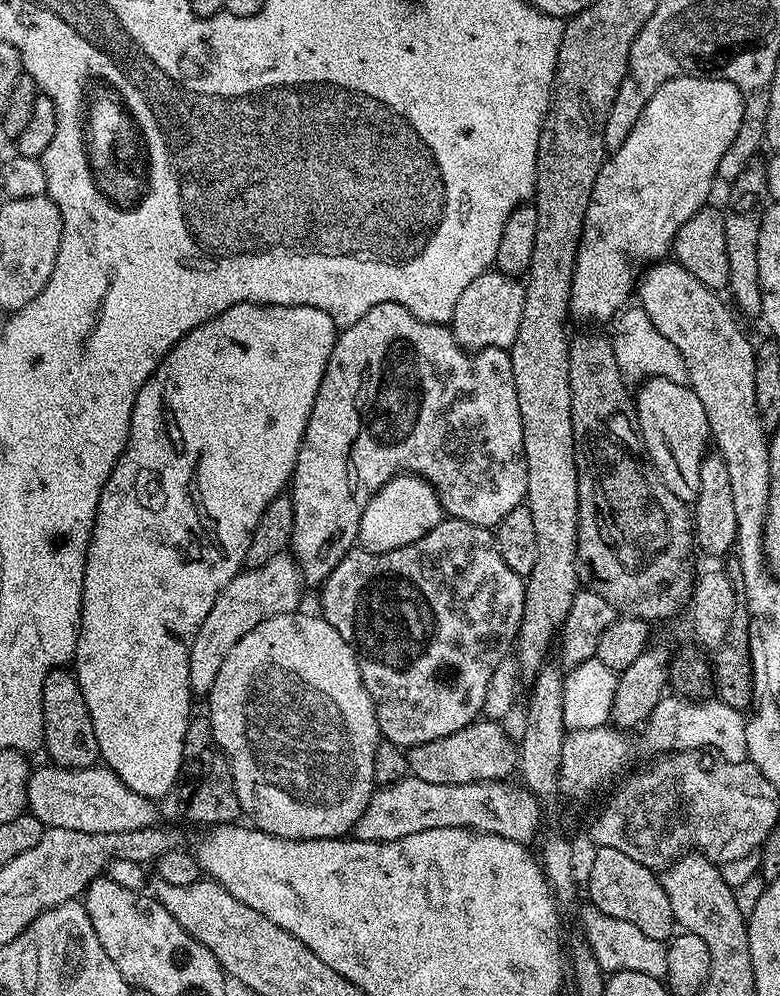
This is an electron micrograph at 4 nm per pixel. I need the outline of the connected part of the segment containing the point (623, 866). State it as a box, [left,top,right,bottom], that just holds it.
[587,848,674,941]

